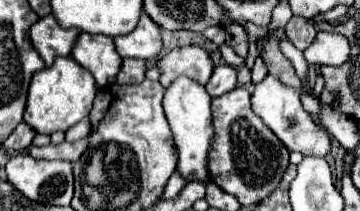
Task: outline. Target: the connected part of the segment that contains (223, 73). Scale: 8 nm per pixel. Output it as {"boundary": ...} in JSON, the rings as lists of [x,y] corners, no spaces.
{"boundary":[[[223,64],[213,70],[211,80],[207,82],[207,92],[211,96],[221,96],[221,94],[233,90],[235,86],[237,86],[237,70],[233,66]]]}

